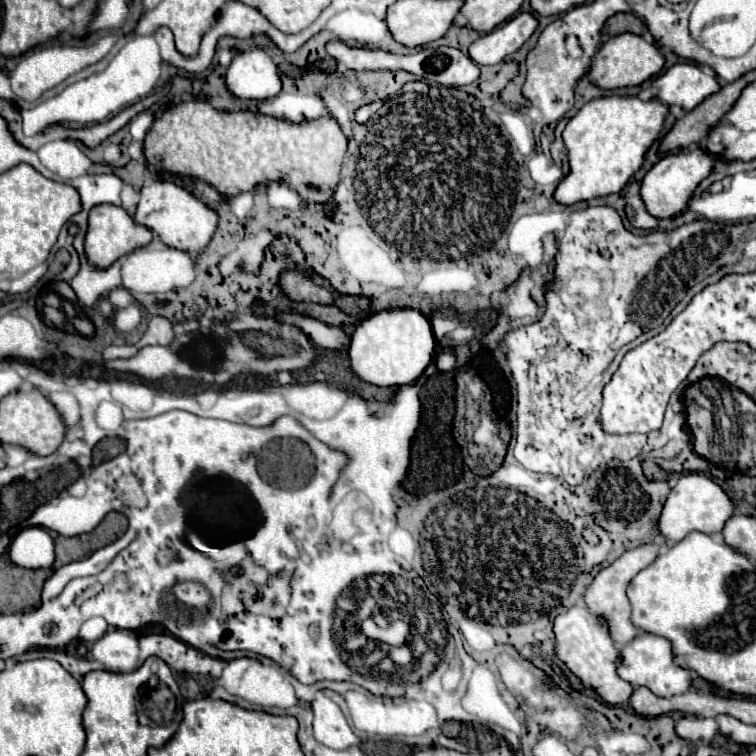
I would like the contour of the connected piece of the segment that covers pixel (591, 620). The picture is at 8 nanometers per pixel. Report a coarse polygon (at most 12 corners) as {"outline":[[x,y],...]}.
{"outline":[[585,606],[555,618],[555,656],[607,704],[627,706],[619,650]]}

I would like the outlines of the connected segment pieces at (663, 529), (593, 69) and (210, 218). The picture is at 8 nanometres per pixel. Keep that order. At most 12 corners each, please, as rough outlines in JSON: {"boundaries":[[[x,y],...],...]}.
{"boundaries":[[[683,474],[671,488],[659,532],[679,542],[689,532],[720,533],[731,498],[709,476]],[[635,34],[597,50],[587,78],[603,90],[645,82],[663,68],[657,46]],[[173,182],[141,188],[133,220],[163,244],[201,252],[217,214]]]}

